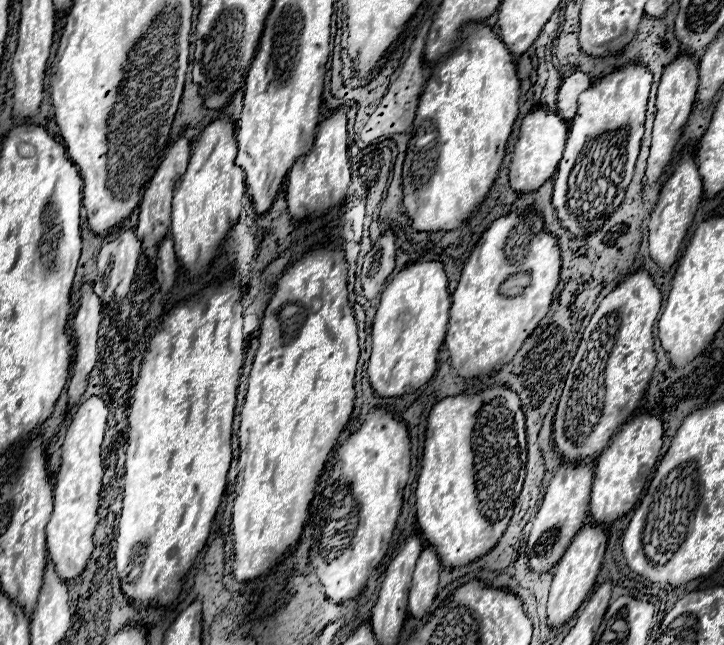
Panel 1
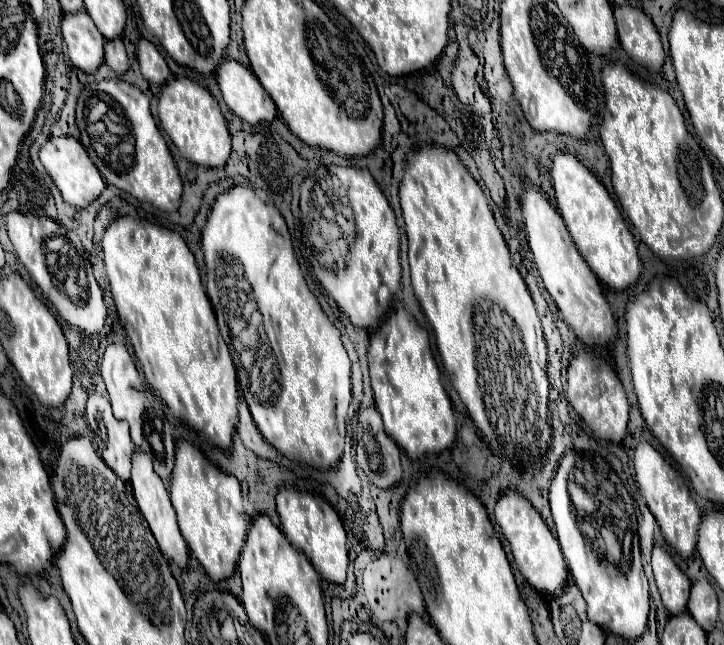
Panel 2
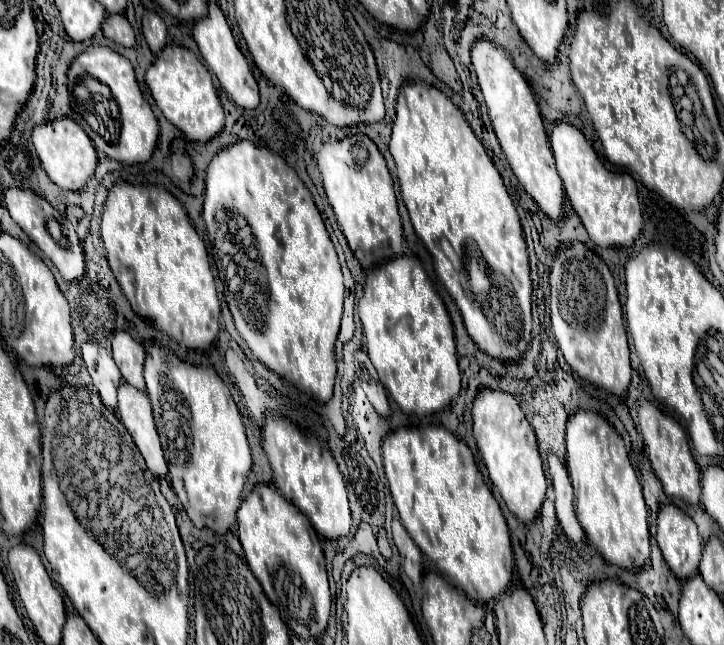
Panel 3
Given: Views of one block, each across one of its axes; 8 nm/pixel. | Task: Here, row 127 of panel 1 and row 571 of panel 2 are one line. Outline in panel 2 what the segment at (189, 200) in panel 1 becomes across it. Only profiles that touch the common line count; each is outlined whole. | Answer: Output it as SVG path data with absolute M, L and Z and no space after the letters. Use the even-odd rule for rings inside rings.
M182 440L176 446L176 464L170 480L170 498L178 514L178 526L190 552L198 558L212 580L234 574L240 550L248 532L248 518L242 510L242 490L236 476L222 472L202 450Z

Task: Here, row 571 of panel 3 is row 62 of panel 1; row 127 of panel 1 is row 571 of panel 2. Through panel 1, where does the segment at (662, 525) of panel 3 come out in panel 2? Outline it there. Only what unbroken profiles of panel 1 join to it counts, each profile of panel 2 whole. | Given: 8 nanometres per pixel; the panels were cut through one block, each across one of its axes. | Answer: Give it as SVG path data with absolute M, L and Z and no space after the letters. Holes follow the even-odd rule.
M656 546L652 550L652 570L666 610L672 616L682 614L686 610L686 602L692 586L688 576L678 568L670 552L664 550L662 546Z

